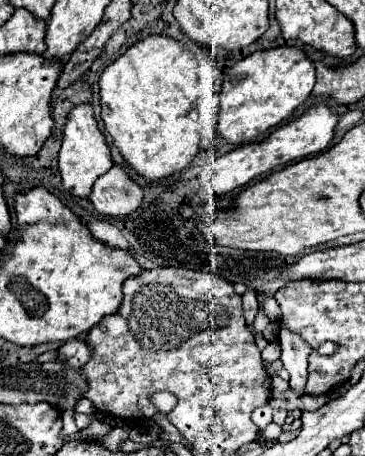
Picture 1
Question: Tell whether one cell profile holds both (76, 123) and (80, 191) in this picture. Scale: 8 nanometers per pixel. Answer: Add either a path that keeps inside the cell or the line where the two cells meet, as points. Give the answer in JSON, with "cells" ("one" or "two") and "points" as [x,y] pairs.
{"cells":"one","points":[[73,134],[82,163]]}

